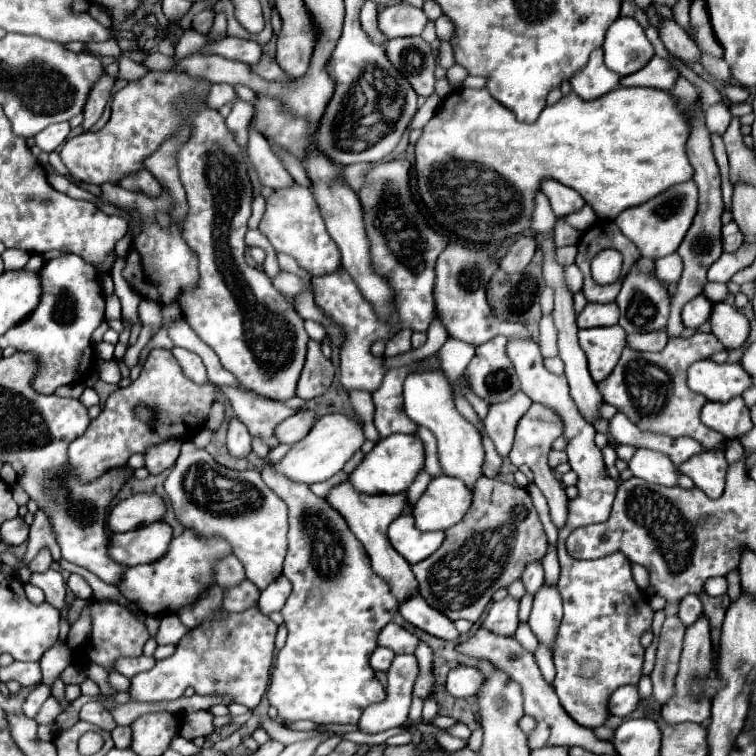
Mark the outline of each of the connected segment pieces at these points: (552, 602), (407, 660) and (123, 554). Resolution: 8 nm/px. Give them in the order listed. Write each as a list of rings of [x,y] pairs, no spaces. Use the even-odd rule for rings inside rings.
[[[542,585],[534,595],[534,607],[528,619],[538,641],[546,643],[552,649],[554,633],[558,631],[562,619],[562,597],[556,585]]]
[[[396,655],[388,669],[386,699],[362,713],[358,721],[358,729],[364,733],[382,733],[386,729],[406,725],[416,677],[418,677],[416,657]]]
[[[154,521],[150,525],[116,533],[110,541],[110,555],[122,565],[142,565],[158,561],[172,539],[172,527],[166,521]]]

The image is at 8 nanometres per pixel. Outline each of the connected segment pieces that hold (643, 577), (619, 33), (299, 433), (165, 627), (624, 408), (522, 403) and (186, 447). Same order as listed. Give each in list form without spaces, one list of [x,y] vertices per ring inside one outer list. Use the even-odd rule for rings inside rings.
[[[632,563],[632,575],[634,575],[636,585],[638,585],[642,591],[646,591],[646,587],[648,587],[648,571],[646,571],[646,567],[642,567],[642,565],[638,565],[638,563]]]
[[[618,17],[608,27],[602,49],[606,67],[620,77],[640,71],[654,57],[654,47],[646,39],[644,29],[630,17]]]
[[[302,409],[302,411],[296,411],[296,415],[284,419],[276,429],[274,429],[274,437],[280,441],[280,443],[286,443],[286,445],[294,445],[296,441],[300,441],[314,425],[314,411],[310,409]]]
[[[164,615],[162,617],[162,623],[160,623],[160,629],[158,629],[158,635],[156,635],[156,641],[160,645],[164,643],[178,643],[182,635],[186,635],[188,627],[182,625],[182,621],[176,617],[176,615]]]
[[[696,331],[692,337],[670,339],[668,345],[658,353],[636,351],[624,347],[620,363],[614,371],[598,383],[606,403],[614,405],[620,413],[630,417],[640,429],[666,433],[670,437],[692,437],[706,447],[718,445],[724,437],[710,437],[712,429],[700,421],[700,411],[706,405],[706,397],[694,393],[686,385],[686,371],[694,361],[710,359],[714,353],[722,351],[722,343],[712,333]]]
[[[522,389],[516,391],[510,397],[510,401],[490,405],[488,415],[484,419],[484,429],[488,437],[494,441],[494,447],[500,457],[506,457],[510,453],[514,441],[514,425],[530,405],[532,401]]]
[[[184,443],[176,465],[164,481],[164,491],[184,529],[192,529],[202,539],[220,537],[228,541],[232,553],[246,569],[246,579],[250,579],[260,591],[282,575],[288,509],[286,503],[264,485],[256,469],[226,469],[216,463],[206,449],[198,449],[194,443]]]

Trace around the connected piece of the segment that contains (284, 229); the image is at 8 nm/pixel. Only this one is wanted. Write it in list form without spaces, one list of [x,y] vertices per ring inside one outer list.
[[[294,185],[288,189],[276,189],[274,195],[266,199],[266,211],[260,221],[260,231],[268,237],[276,251],[294,257],[298,265],[312,277],[332,273],[332,269],[338,269],[340,265],[340,251],[328,235],[318,205],[308,187]]]

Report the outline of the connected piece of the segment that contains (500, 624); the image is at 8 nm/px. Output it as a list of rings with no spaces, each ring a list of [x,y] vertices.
[[[508,595],[502,601],[492,603],[486,619],[482,621],[482,627],[498,635],[514,635],[518,627],[518,609],[520,609],[520,601]]]

